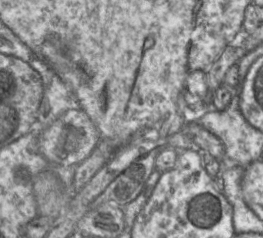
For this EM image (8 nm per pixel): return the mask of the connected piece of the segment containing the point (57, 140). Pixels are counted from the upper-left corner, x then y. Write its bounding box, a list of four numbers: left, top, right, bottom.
[39,108,100,166]

